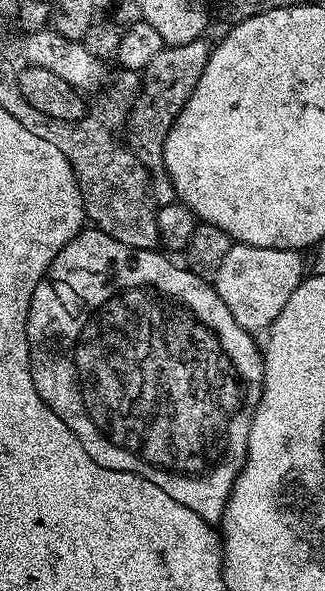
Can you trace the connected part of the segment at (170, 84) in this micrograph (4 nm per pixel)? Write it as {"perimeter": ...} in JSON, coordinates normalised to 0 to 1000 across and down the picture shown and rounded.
{"perimeter":[[[615,64],[575,71],[572,76],[538,76],[505,81],[431,124],[434,144],[446,147],[443,161],[422,171],[418,188],[400,206],[400,228],[409,247],[431,259],[428,272],[468,298],[465,330],[474,347],[535,343],[532,310],[520,305],[514,281],[502,274],[502,247],[514,240],[514,227],[538,206],[538,200],[563,186],[575,166],[600,152],[612,132],[625,127],[625,112],[637,112],[637,98],[649,86],[646,69]]]}

